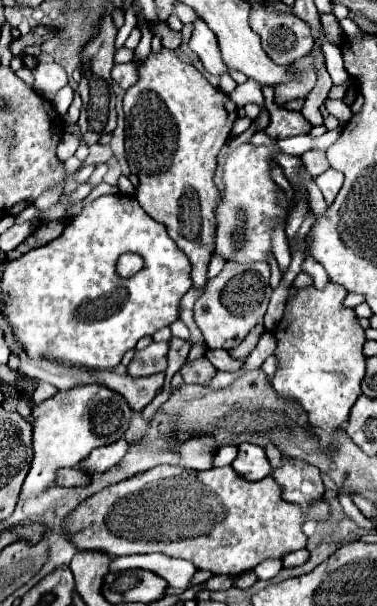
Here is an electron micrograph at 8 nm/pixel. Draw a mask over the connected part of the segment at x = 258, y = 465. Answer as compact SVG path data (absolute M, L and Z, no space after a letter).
M241 444L237 458L233 460L231 466L241 478L247 480L261 480L271 472L271 464L265 456L265 450L255 444Z

